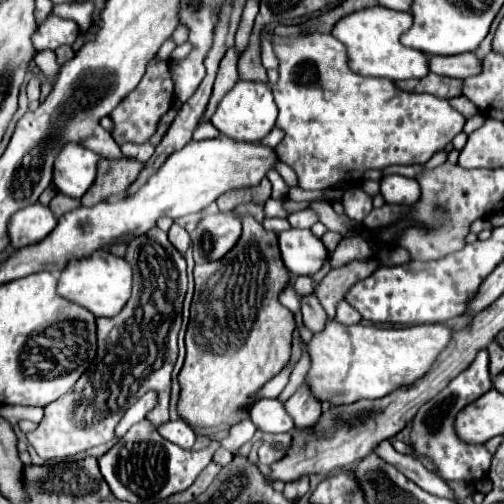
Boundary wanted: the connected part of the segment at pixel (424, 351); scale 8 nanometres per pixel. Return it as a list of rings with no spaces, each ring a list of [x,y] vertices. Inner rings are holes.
[[[330,319],[322,333],[316,333],[308,345],[312,367],[306,375],[312,393],[330,405],[348,405],[358,399],[386,397],[400,387],[414,385],[434,367],[438,355],[454,335],[448,325],[414,327],[376,327],[376,325],[340,325]]]

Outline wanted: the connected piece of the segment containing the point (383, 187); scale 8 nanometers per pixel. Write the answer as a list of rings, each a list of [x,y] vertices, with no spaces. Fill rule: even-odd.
[[[386,175],[380,181],[380,193],[386,203],[410,205],[420,197],[420,185],[416,179],[408,179],[402,175]]]

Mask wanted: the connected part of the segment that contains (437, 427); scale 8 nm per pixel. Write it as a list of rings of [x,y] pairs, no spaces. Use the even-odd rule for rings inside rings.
[[[482,349],[472,361],[472,365],[464,369],[458,377],[454,377],[436,397],[432,397],[432,401],[424,403],[418,409],[416,417],[412,419],[410,451],[412,455],[426,455],[434,463],[440,479],[464,481],[468,485],[474,485],[488,475],[492,453],[486,449],[486,445],[470,445],[462,441],[454,429],[454,421],[456,421],[456,415],[466,405],[470,405],[474,399],[482,397],[490,389],[492,389],[492,377],[488,373],[488,353],[486,349]]]

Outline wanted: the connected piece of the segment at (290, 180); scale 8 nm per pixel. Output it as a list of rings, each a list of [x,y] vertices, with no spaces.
[[[276,159],[276,165],[274,165],[274,169],[282,175],[282,179],[288,183],[288,185],[296,185],[296,173],[284,163],[284,161],[280,161],[280,159]]]

